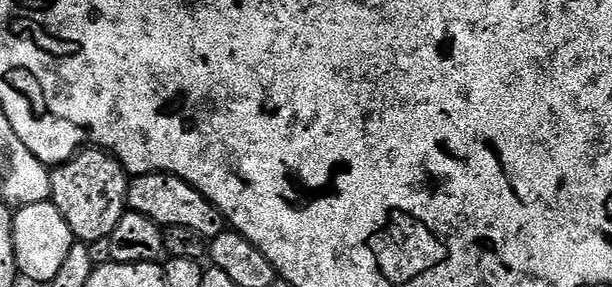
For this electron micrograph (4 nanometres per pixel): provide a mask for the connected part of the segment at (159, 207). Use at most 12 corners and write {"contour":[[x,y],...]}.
{"contour":[[173,175],[135,176],[128,210],[209,241],[223,213]]}

